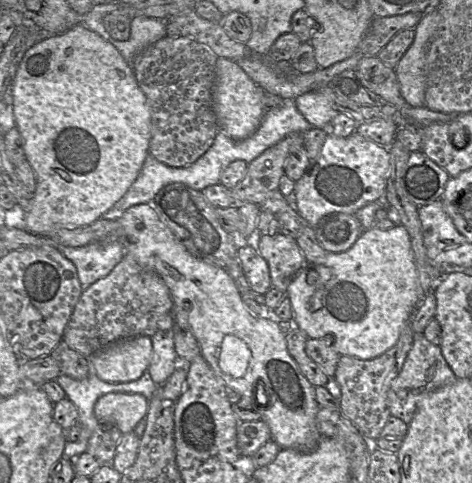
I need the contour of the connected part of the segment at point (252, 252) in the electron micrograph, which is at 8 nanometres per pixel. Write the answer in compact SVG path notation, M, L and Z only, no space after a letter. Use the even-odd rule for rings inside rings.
M250 244L240 246L238 259L244 275L255 293L265 295L272 287L269 266L258 249Z

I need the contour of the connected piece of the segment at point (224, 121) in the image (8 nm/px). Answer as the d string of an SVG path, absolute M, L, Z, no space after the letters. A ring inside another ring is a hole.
M218 57L212 106L220 131L233 140L243 140L253 135L259 128L267 111L267 93L253 82L235 61Z

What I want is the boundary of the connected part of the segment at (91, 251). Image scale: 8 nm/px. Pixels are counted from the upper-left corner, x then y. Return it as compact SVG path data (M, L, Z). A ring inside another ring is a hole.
M95 241L81 247L59 247L64 257L75 265L81 289L106 277L125 255L118 241Z

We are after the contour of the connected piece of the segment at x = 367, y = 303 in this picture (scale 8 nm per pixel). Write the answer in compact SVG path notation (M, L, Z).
M400 224L388 230L375 227L363 230L348 250L328 252L323 261L317 264L306 263L290 282L286 296L291 302L294 326L308 338L325 341L340 355L363 360L382 355L397 343L403 327L411 323L422 301L422 289L407 229Z

